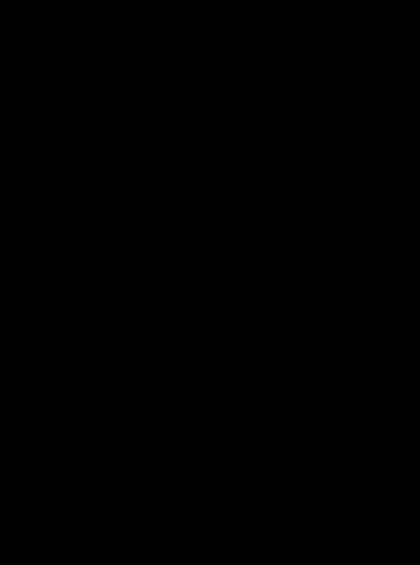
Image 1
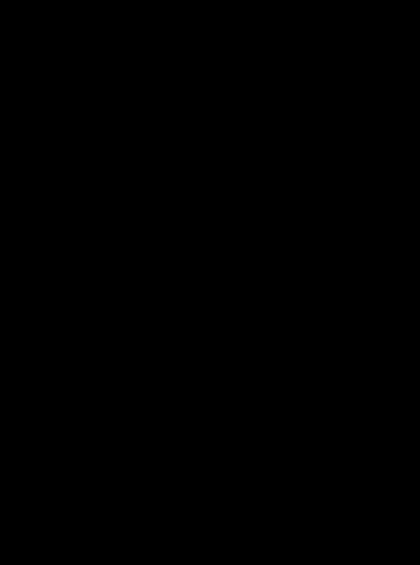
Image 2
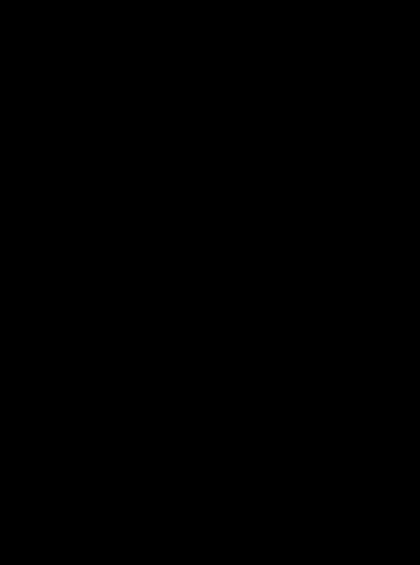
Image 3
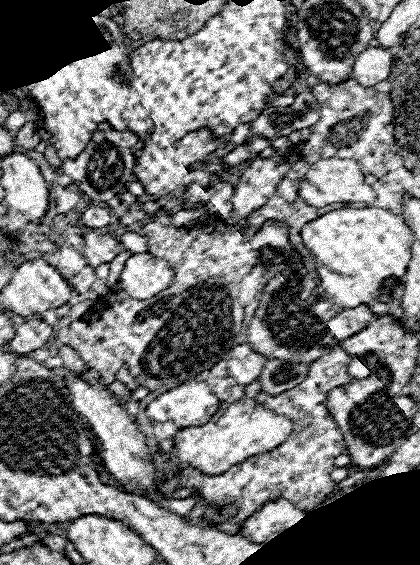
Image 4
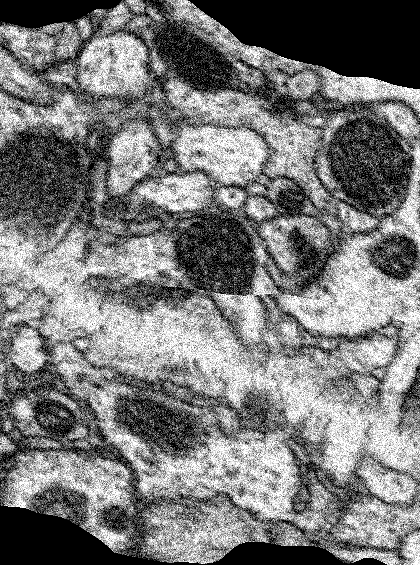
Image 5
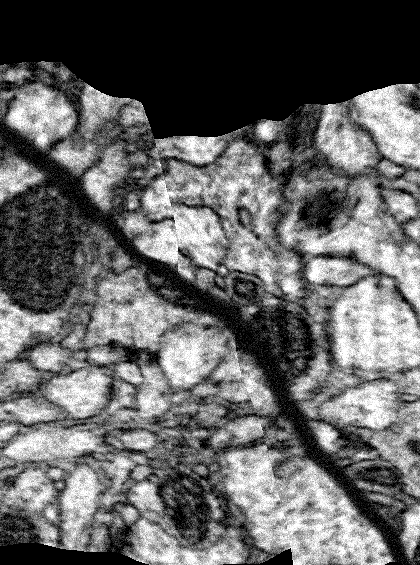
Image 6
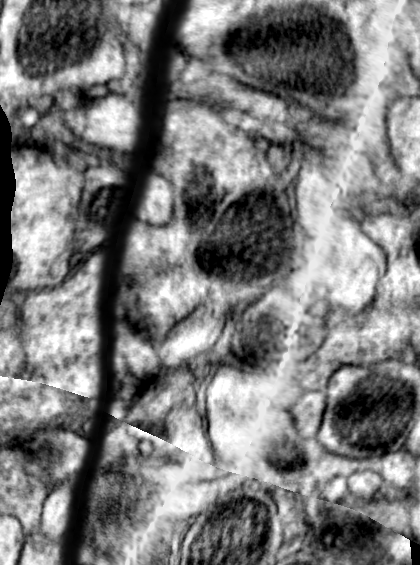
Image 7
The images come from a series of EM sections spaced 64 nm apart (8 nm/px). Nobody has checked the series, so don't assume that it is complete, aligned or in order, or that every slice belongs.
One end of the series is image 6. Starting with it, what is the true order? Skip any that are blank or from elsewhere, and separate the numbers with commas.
6, 4, 7, 5

